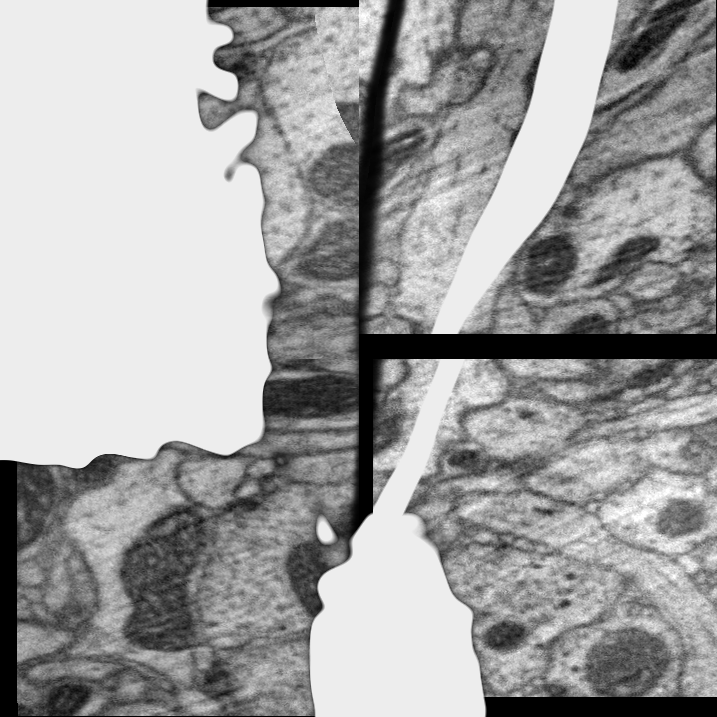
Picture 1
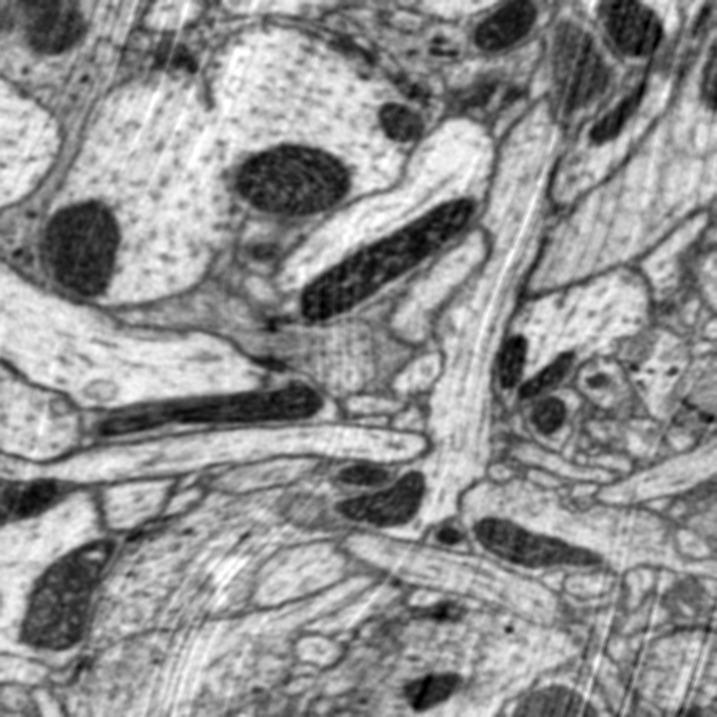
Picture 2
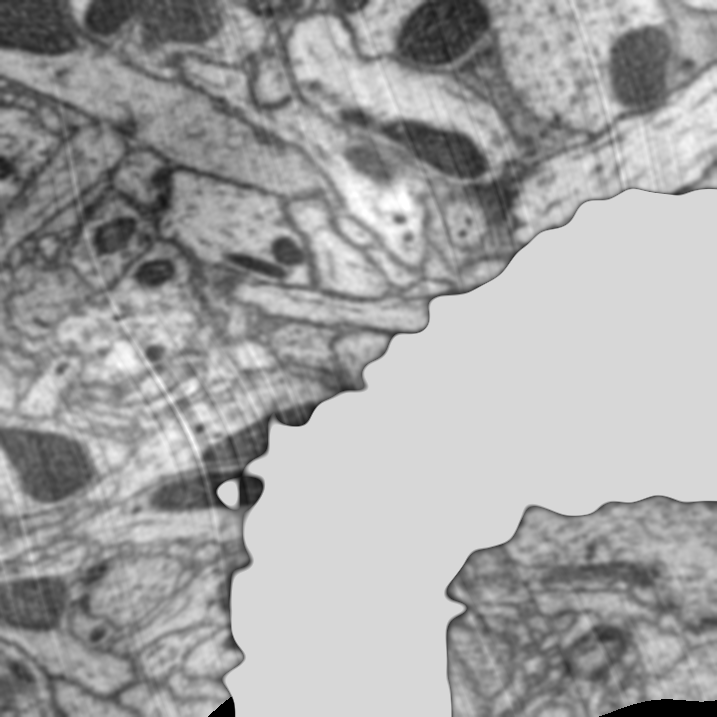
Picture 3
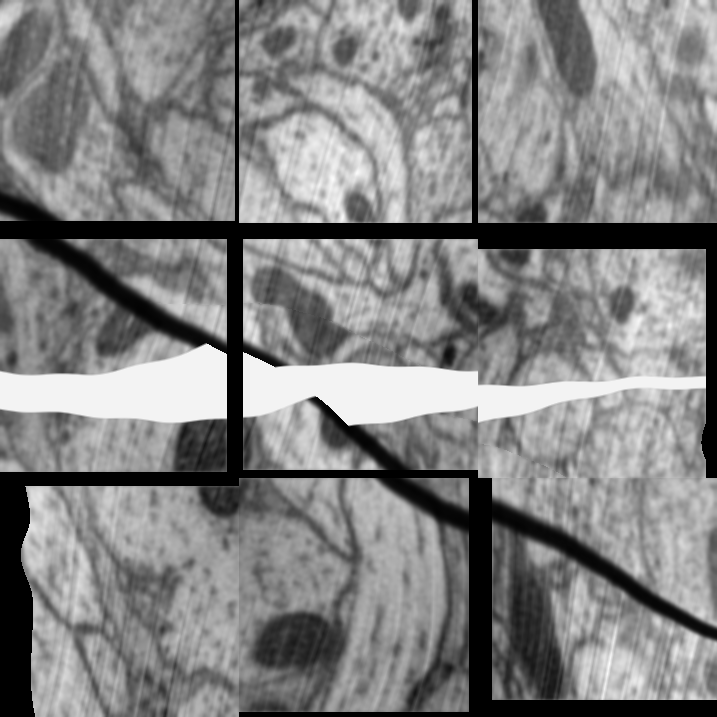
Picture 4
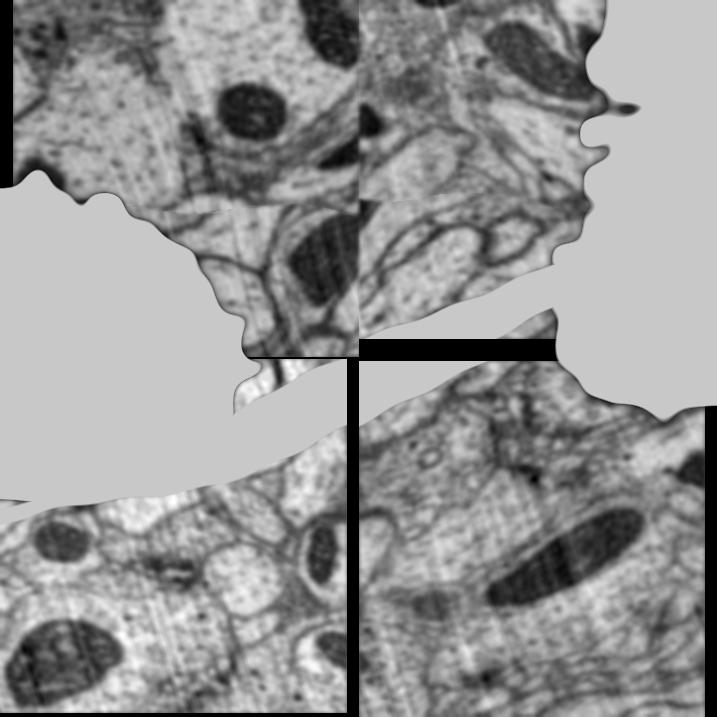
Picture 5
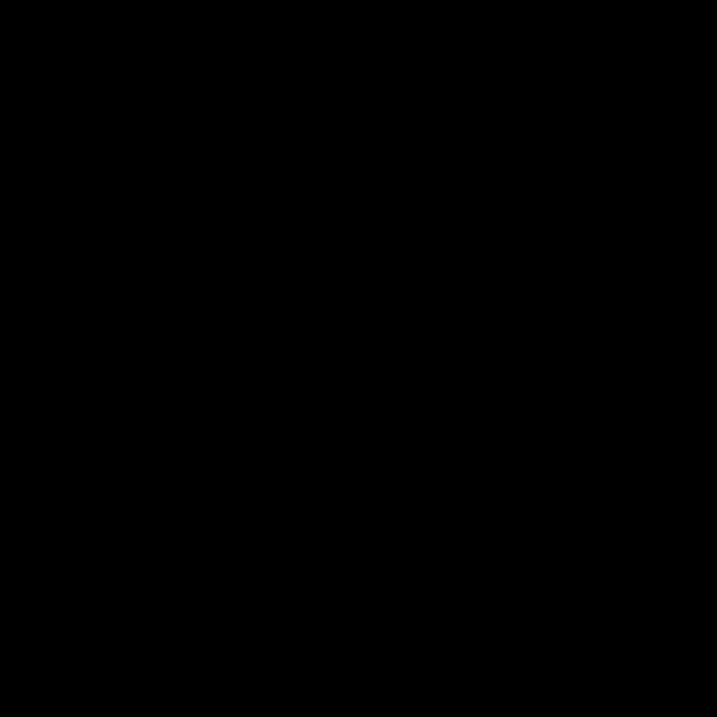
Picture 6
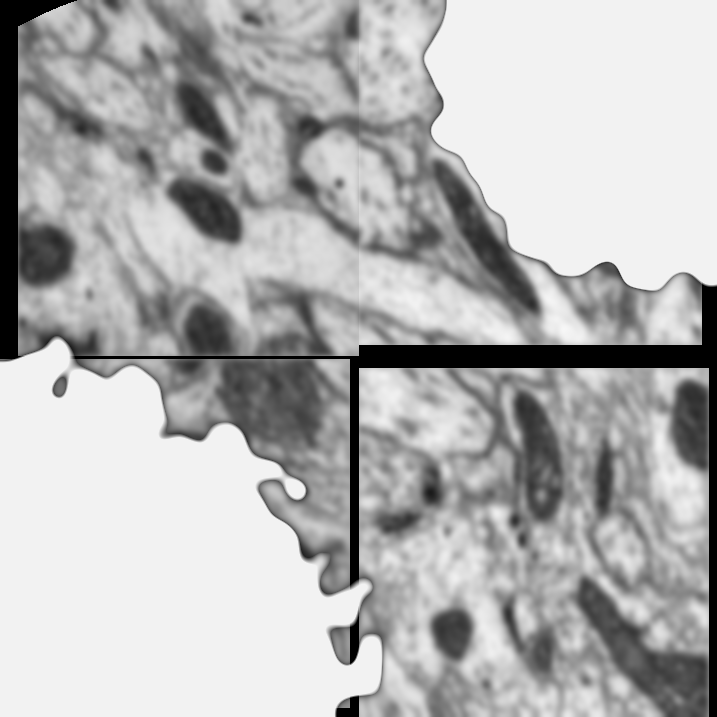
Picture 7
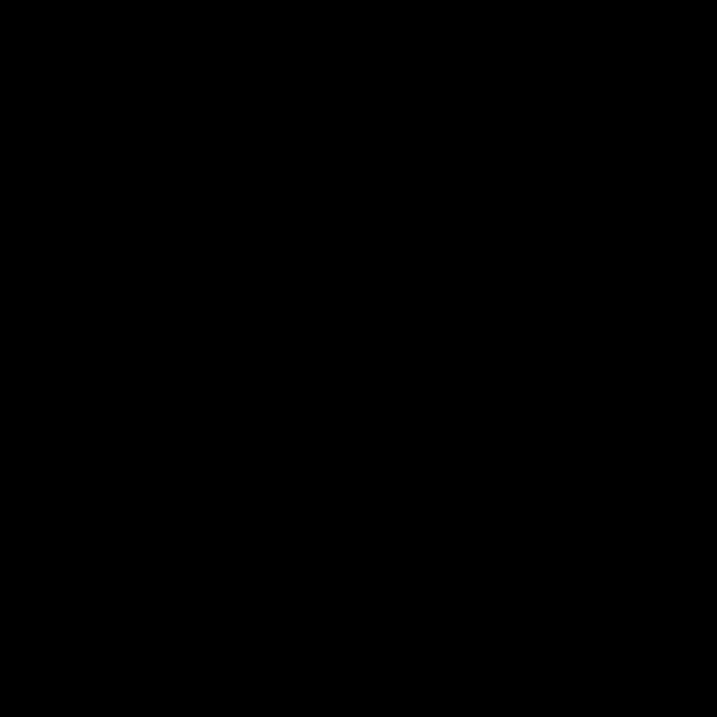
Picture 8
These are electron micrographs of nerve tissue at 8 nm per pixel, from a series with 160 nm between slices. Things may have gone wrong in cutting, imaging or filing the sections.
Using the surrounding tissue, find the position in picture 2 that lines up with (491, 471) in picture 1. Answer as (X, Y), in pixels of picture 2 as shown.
(466, 538)

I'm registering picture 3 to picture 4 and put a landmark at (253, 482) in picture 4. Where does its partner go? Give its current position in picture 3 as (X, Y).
(477, 72)

